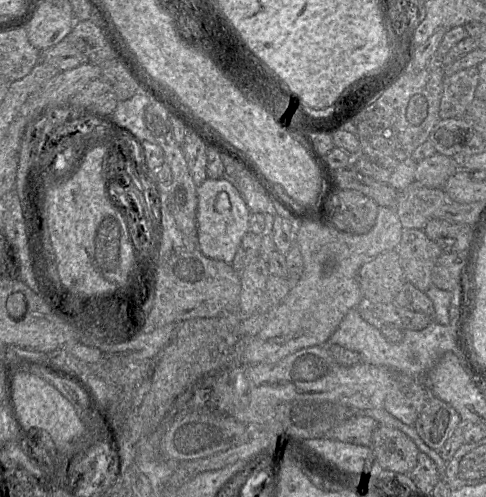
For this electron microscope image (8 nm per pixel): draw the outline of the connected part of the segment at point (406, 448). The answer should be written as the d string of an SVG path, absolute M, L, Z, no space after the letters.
M379 424L372 434L371 446L384 470L409 474L417 464L420 450L405 433Z

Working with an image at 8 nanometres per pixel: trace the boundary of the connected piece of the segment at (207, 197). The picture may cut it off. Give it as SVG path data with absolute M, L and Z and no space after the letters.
M207 178L197 187L198 247L208 258L231 264L243 237L249 232L251 212L240 192L228 180Z

